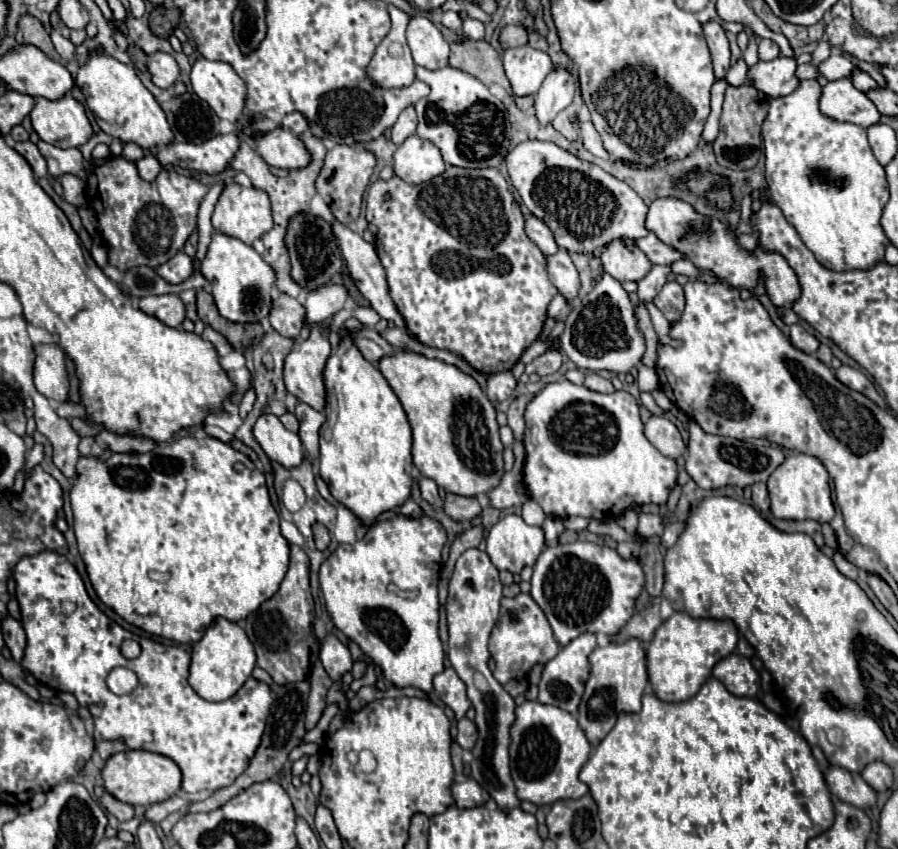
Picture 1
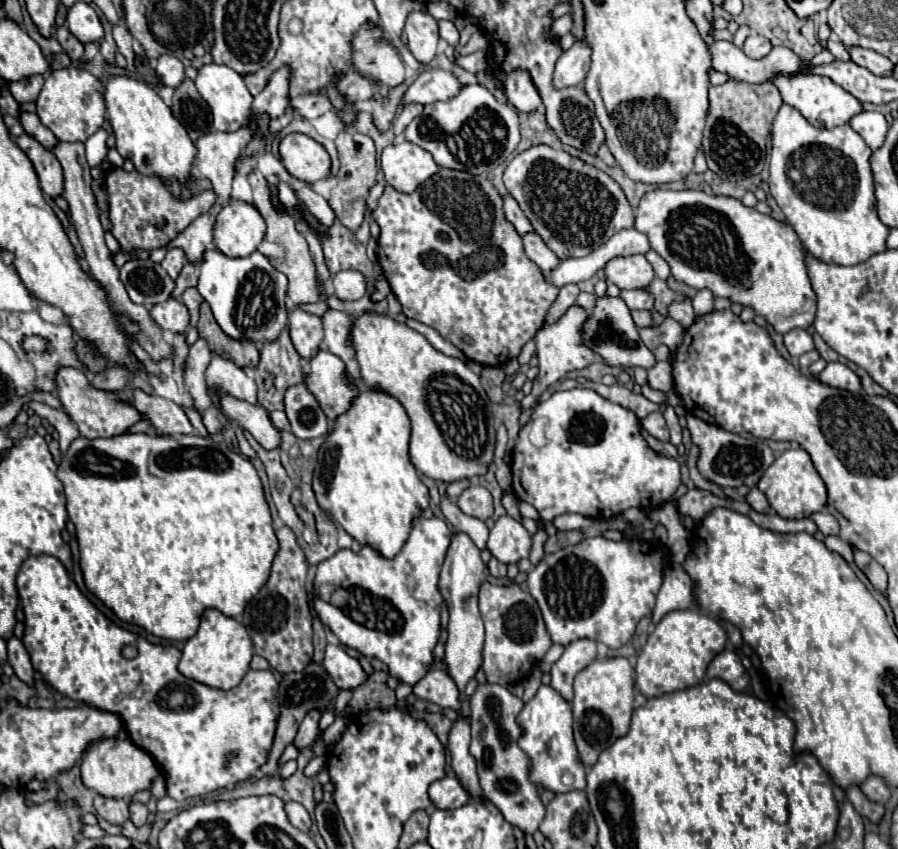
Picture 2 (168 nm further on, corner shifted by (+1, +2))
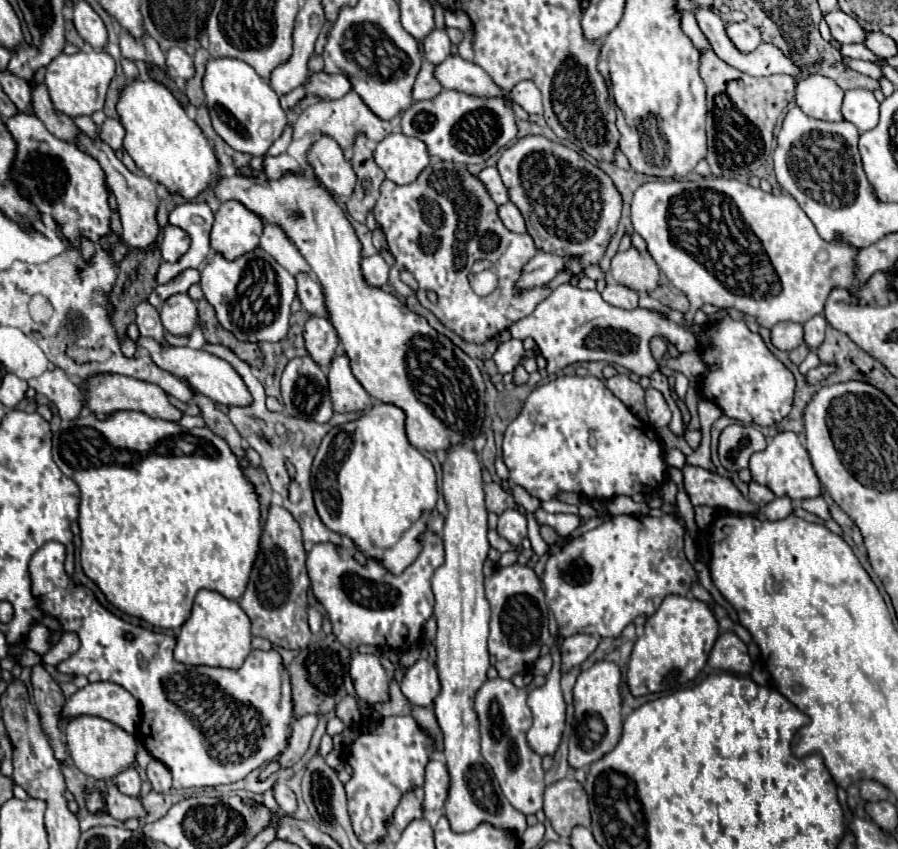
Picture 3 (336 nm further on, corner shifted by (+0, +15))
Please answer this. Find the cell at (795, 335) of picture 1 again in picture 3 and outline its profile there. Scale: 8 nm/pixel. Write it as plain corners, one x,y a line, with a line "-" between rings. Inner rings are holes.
786,322
786,324
776,324
772,328
772,344
778,350
794,350
796,346
804,344
804,326
796,322

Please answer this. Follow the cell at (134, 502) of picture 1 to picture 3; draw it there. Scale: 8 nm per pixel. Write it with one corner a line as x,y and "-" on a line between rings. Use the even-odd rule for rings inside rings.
116,412
114,416
110,416
110,420
104,420
104,422
100,422
92,414
88,414
88,416
80,416
74,422
68,422
62,426
62,430
54,436
52,456
54,456
56,466
66,476
70,476
80,488
78,524
80,524
80,536
82,536
82,548
80,548
82,570
90,580
94,580
98,584
98,588
104,592
108,602
112,602
118,610
122,610
130,616
138,616
138,618
150,622
152,626
176,630
190,618
192,602
194,602
194,596
198,594
198,590
202,590
202,588
216,590
230,600
238,600
242,596
242,592
246,590
254,560
260,550
260,536
262,536
260,502
258,502
258,492
256,492
254,484
246,478
238,456
230,450
230,446
226,444
224,438
220,438
206,426
186,430
186,428
178,426
176,422
150,418
144,412

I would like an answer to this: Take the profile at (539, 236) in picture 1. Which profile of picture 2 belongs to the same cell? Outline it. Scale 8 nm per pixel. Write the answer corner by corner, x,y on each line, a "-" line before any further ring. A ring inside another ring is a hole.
505,195
505,197
503,197
503,211
505,211
507,221
509,221
509,223
511,223
511,225
517,229
517,233
519,233
519,235
533,231
531,223
525,219
523,211
519,209
517,201
515,201
511,195

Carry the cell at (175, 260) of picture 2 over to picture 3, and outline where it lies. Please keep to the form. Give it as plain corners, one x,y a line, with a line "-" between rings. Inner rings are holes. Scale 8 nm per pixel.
174,226
164,228
164,240
160,244
160,250
166,262
178,262
180,256
188,250
188,246
190,246
190,238
184,230

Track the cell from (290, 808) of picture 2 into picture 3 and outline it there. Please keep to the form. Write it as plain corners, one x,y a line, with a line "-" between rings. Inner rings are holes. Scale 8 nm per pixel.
276,784
276,788
274,788
274,796
276,796
278,806
280,806
286,814
294,814
294,812
296,812
296,808
298,808
296,794
294,794
286,784

